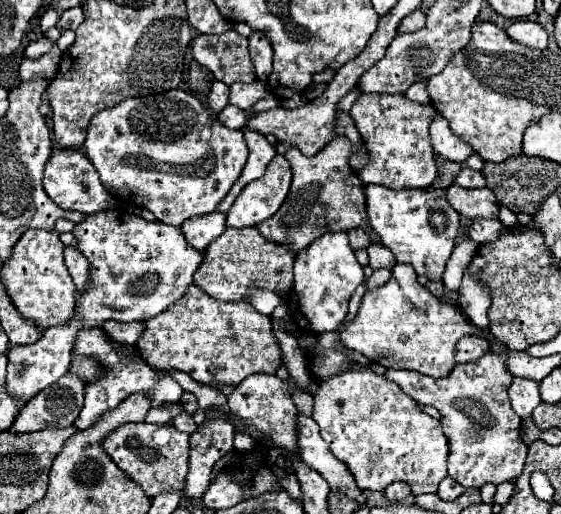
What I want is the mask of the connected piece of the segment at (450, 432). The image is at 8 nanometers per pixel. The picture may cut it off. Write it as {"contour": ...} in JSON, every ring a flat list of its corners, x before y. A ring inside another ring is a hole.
{"contour":[[490,351,470,365,456,365,444,379,398,369,388,369,386,377,400,385,414,401,440,411,442,431,448,439,448,475,464,489,480,489,484,483,500,485,522,473,528,445,520,437,522,419,510,407,508,387,514,375,506,369,506,357]]}

